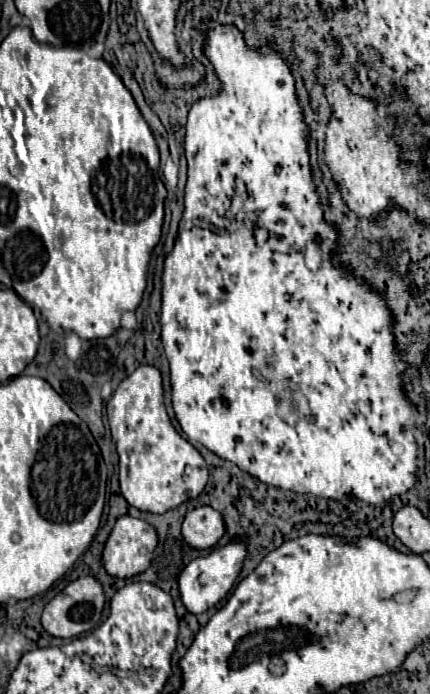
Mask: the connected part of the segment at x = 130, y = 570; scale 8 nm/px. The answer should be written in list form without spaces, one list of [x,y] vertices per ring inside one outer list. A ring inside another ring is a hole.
[[[129,515],[119,517],[103,549],[105,571],[117,579],[143,573],[153,559],[157,541],[157,531],[147,521]]]

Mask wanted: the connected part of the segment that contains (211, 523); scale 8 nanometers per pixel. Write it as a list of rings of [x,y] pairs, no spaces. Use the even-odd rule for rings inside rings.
[[[209,505],[197,507],[185,515],[181,533],[187,541],[187,545],[191,545],[195,549],[211,549],[225,533],[223,517],[219,511],[215,511]]]

